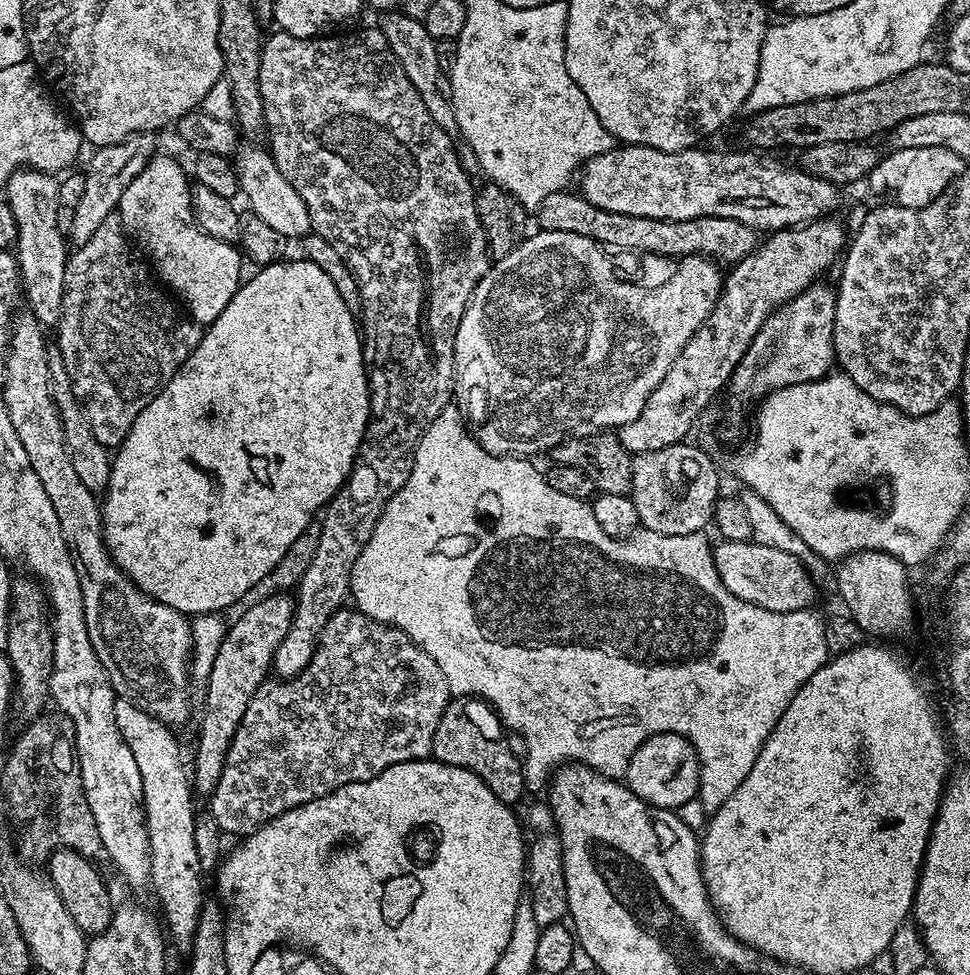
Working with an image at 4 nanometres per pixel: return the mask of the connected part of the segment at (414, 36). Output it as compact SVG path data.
M399 10L387 11L383 16L385 18L380 25L380 31L388 40L388 48L398 58L411 85L418 90L419 97L426 103L426 110L429 111L433 123L442 129L445 135L455 135L458 132L458 126L449 98L450 82L447 73L441 70L441 64L438 62L436 41L424 31L424 23L421 20L402 15Z

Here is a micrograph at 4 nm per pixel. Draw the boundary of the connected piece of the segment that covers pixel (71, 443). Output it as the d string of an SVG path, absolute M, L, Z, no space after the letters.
M56 342L46 343L46 378L50 398L56 407L56 413L60 415L60 429L64 431L64 447L68 449L68 456L74 466L74 474L82 478L82 486L86 486L93 494L105 491L110 482L110 470L112 469L112 456L109 449L105 448L98 438L94 438L94 430L90 426L88 417L84 415L80 401L76 399L72 389L72 381L66 372L66 358Z

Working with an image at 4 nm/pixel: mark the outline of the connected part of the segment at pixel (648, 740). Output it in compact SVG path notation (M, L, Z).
M659 732L646 737L642 746L638 746L638 750L634 750L623 779L626 781L627 788L640 800L645 800L647 804L653 804L655 808L677 810L684 803L696 798L700 792L700 758L701 753L697 752L694 745L684 736L679 736L673 732Z

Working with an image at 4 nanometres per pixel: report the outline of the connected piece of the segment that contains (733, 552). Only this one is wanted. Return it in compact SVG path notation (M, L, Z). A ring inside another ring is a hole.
M724 540L714 548L720 580L729 597L745 600L775 612L798 612L809 607L816 588L800 560L790 553L743 540Z

